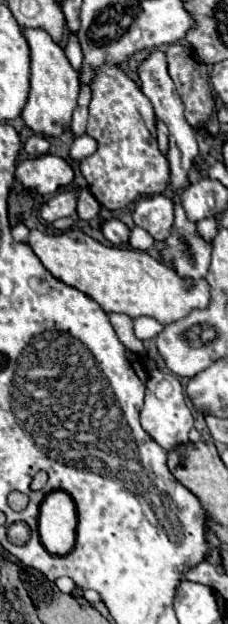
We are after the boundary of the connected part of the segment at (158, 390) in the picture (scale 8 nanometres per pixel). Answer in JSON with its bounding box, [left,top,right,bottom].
[141,369,193,451]

